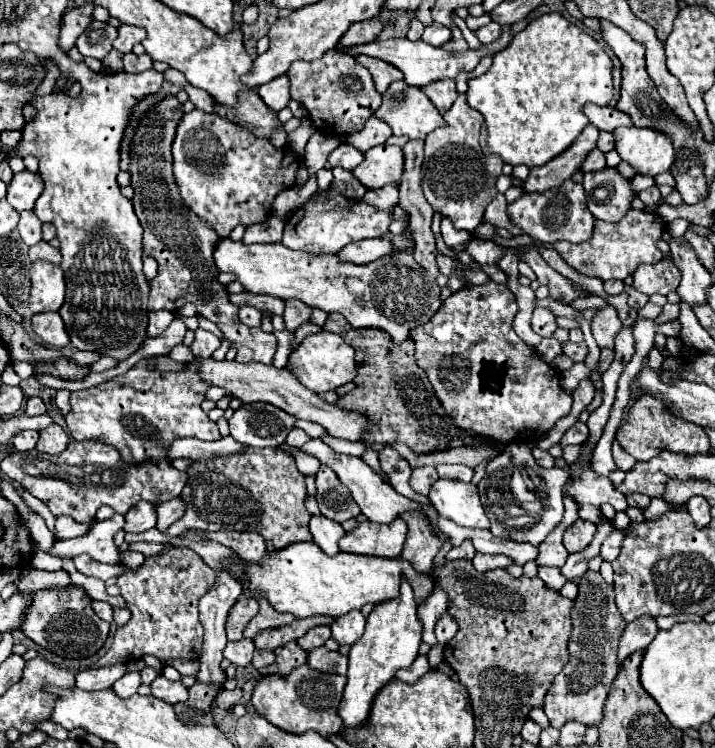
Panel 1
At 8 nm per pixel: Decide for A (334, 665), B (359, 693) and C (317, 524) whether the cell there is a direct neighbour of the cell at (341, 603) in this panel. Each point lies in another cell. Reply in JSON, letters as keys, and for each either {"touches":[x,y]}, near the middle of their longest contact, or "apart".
{"A":"apart","B":{"touches":[398,592]},"C":{"touches":[323,551]}}

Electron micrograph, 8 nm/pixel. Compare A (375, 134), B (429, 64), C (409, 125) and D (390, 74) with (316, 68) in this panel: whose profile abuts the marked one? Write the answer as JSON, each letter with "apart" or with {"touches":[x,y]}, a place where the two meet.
{"A":{"touches":[358,130]},"B":{"touches":[345,53]},"C":{"touches":[380,104]},"D":{"touches":[369,74]}}

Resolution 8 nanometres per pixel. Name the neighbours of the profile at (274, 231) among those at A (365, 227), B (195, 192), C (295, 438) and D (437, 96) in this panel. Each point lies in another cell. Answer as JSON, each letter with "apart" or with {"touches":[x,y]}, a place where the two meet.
{"A":{"touches":[282,231]},"B":{"touches":[259,223]},"C":"apart","D":"apart"}

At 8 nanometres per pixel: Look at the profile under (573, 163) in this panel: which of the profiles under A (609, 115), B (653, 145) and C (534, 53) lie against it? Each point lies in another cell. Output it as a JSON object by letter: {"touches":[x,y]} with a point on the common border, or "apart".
{"A":{"touches":[594,126]},"B":"apart","C":{"touches":[561,151]}}

